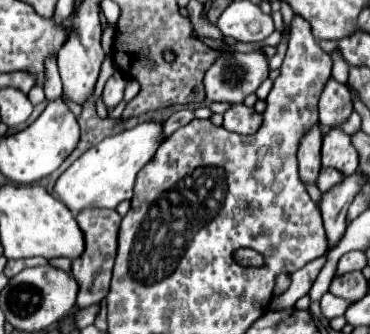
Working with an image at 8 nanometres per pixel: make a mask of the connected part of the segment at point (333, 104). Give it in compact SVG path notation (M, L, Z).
M330 79L320 95L318 113L320 113L318 117L320 125L326 125L326 127L342 125L352 113L352 101L350 101L348 89L342 83Z

